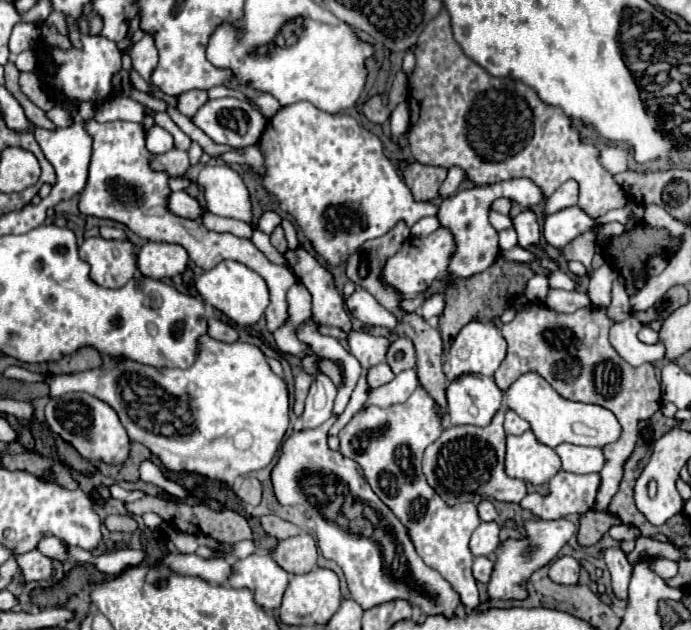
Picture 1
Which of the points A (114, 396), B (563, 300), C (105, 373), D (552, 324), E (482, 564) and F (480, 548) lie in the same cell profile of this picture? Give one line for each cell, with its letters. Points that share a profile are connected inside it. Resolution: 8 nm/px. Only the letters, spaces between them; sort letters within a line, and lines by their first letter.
A C
B
D
E
F

